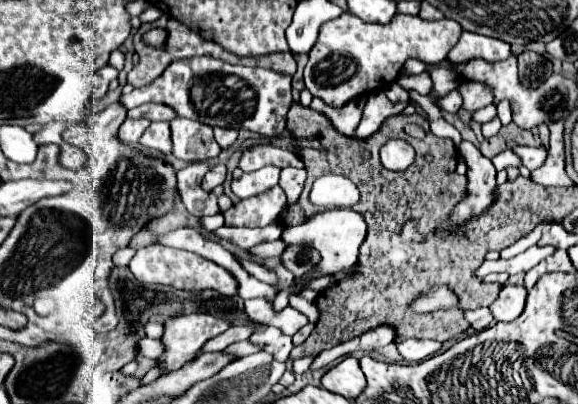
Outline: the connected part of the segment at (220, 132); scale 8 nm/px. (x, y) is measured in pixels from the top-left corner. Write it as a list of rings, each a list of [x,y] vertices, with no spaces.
[[[213,128],[215,130],[215,140],[221,148],[229,148],[237,140],[237,130],[235,128]]]

